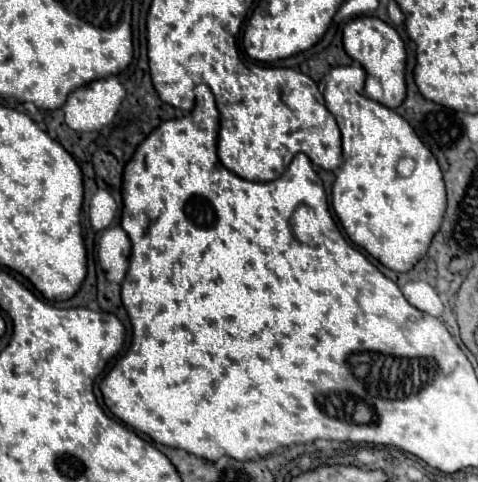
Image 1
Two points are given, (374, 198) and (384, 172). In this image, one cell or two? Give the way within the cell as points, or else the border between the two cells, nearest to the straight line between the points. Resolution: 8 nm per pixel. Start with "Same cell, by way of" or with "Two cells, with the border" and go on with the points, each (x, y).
Same cell, by way of (381, 186)

